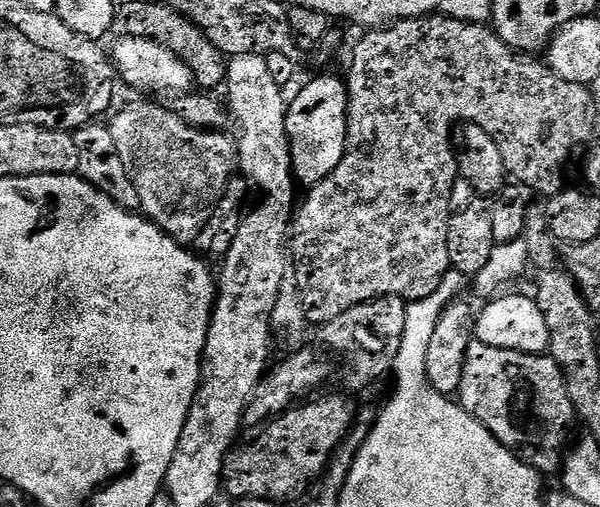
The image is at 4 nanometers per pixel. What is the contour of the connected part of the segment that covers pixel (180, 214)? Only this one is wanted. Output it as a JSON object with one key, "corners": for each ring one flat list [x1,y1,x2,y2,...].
{"corners":[[141,102,138,106,119,110,112,115,113,122,110,121,108,127,111,140,115,140,119,160,123,160,129,186,137,193,137,202,141,205,140,213,174,241,182,244,192,243,213,214,213,209,217,207,217,201,220,200,221,193,225,191,231,177,229,161,234,161,235,146,230,135,228,138,227,135,217,134,221,132,214,132,212,129,197,130,182,122,172,109,164,110,151,102]]}

